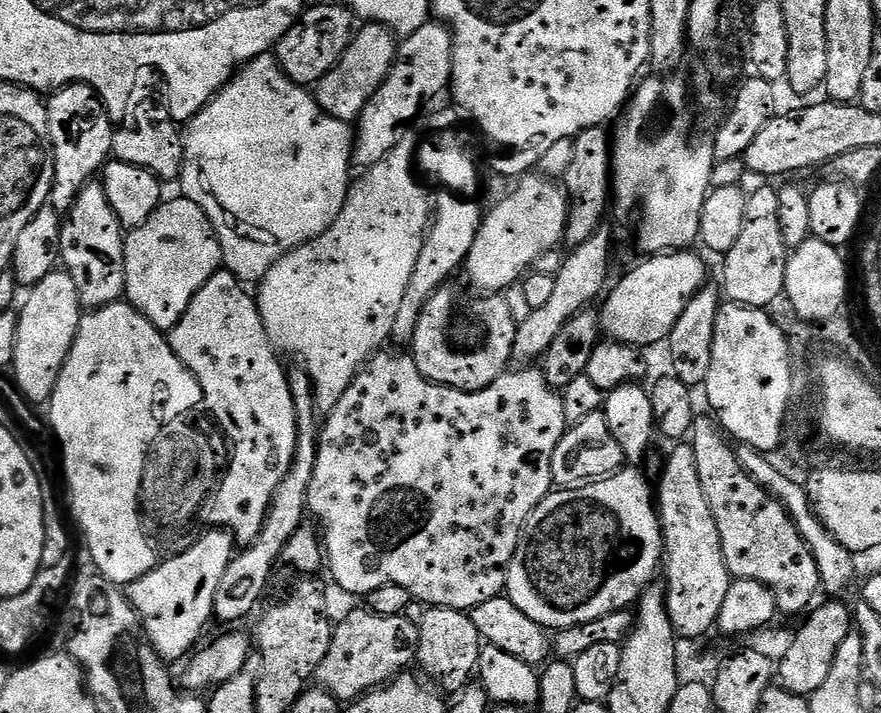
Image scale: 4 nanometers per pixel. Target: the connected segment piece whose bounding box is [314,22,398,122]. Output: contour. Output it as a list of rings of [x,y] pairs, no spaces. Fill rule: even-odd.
[[[371,22],[365,23],[363,27],[361,32],[359,29],[353,35],[352,42],[346,54],[342,54],[339,64],[314,86],[316,104],[320,111],[339,120],[355,122],[360,119],[366,102],[370,102],[370,98],[378,90],[378,86],[382,86],[397,61],[398,40],[392,29]]]

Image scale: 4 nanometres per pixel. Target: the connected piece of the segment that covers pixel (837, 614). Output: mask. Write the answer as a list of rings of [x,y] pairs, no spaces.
[[[836,598],[827,602],[829,604],[817,603],[803,617],[804,625],[789,642],[784,657],[778,660],[779,687],[796,696],[811,697],[812,692],[818,690],[822,682],[826,682],[826,674],[830,674],[830,666],[834,666],[834,654],[838,654],[838,646],[842,646],[850,631],[850,608],[840,604],[844,602]]]

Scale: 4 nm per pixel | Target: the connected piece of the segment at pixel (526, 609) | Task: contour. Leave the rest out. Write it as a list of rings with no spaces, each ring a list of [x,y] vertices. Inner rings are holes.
[[[625,466],[613,476],[606,476],[603,480],[594,480],[579,486],[564,486],[559,490],[553,490],[534,510],[534,514],[530,514],[524,532],[520,536],[518,550],[508,567],[506,585],[508,599],[514,602],[514,606],[518,606],[518,610],[522,610],[522,614],[526,614],[526,618],[534,618],[534,622],[538,622],[546,630],[559,630],[578,626],[582,622],[594,622],[594,618],[602,618],[602,614],[610,614],[623,608],[631,609],[639,601],[640,595],[646,591],[649,584],[657,579],[662,568],[664,533],[660,531],[660,514],[657,501],[654,499],[653,485],[651,488],[647,478],[635,470],[637,470],[635,467]]]

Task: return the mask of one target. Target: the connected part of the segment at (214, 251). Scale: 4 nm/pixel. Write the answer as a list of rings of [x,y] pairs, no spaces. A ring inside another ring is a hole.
[[[165,199],[124,241],[124,295],[155,328],[167,334],[186,314],[186,306],[222,268],[220,240],[206,214],[193,200]]]

